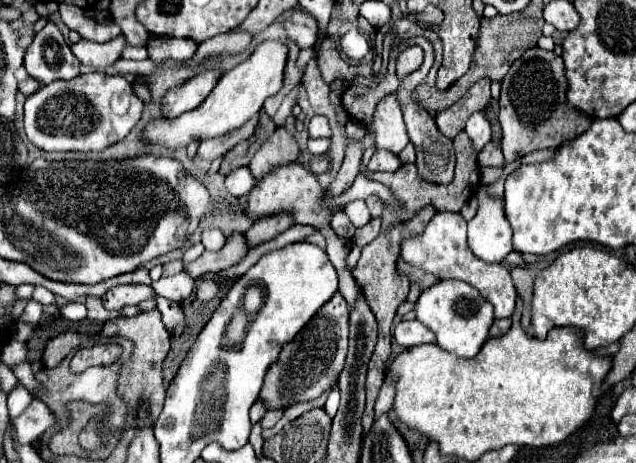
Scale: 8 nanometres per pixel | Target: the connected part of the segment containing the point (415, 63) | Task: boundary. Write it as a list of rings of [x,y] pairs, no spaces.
[[[420,46],[406,48],[406,50],[400,52],[400,56],[398,56],[398,64],[396,64],[398,78],[404,78],[406,74],[414,72],[420,64],[422,64],[422,48],[420,48]]]

